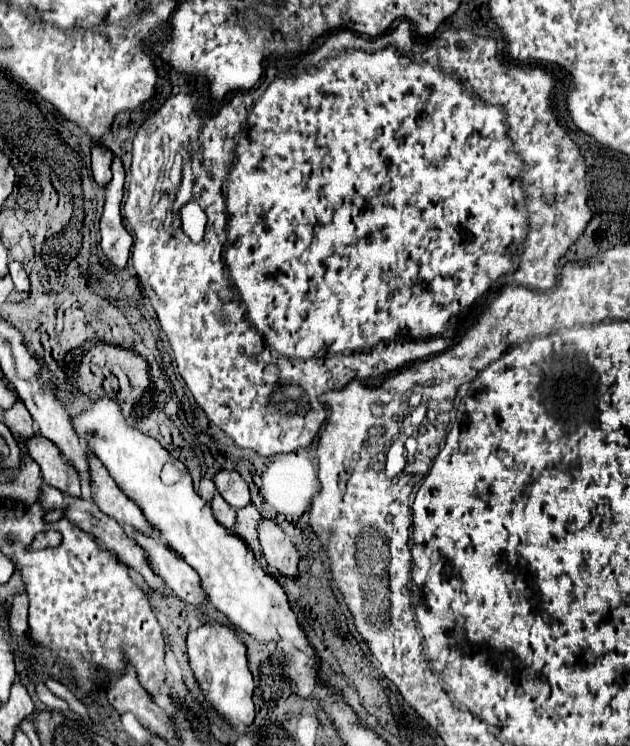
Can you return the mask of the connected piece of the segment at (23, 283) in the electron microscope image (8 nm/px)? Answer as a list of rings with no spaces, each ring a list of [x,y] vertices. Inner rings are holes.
[[[10,262],[10,276],[14,280],[14,286],[18,292],[28,292],[30,290],[30,280],[26,270],[22,268],[20,262]]]

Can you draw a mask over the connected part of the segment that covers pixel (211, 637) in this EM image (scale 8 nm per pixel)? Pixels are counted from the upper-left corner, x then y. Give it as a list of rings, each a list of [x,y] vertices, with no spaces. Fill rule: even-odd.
[[[202,624],[198,628],[190,628],[188,638],[188,658],[194,670],[194,676],[204,690],[208,702],[234,726],[250,726],[254,720],[254,680],[248,668],[246,644],[236,634],[234,628],[224,624]]]

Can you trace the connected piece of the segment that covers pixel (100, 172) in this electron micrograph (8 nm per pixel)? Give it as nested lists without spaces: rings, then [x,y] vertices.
[[[102,144],[92,148],[92,174],[100,188],[106,188],[106,182],[112,180],[112,172],[110,172],[112,160],[114,160],[112,152],[108,148],[104,148]]]

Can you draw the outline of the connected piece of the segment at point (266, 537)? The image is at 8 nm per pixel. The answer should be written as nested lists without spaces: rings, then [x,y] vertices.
[[[260,518],[258,538],[260,538],[260,546],[268,564],[274,566],[280,574],[288,578],[296,578],[300,556],[290,536],[274,520]]]

